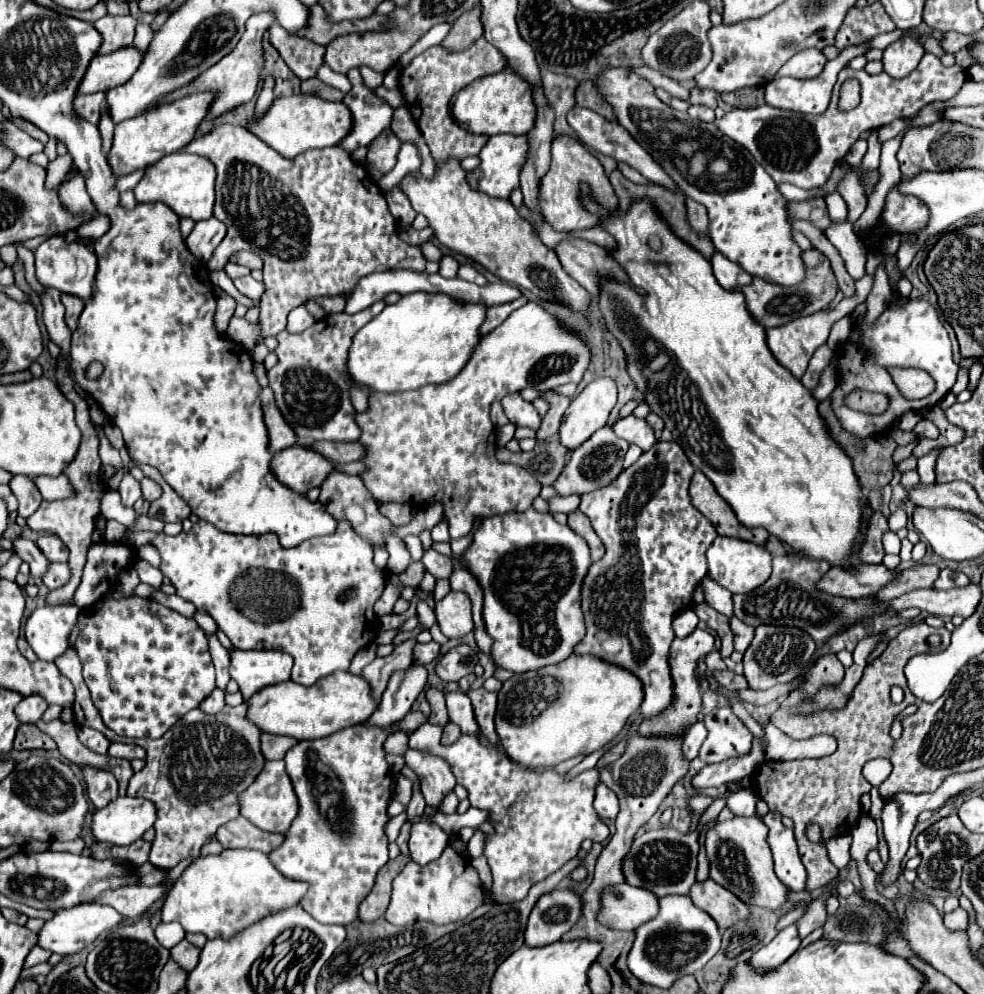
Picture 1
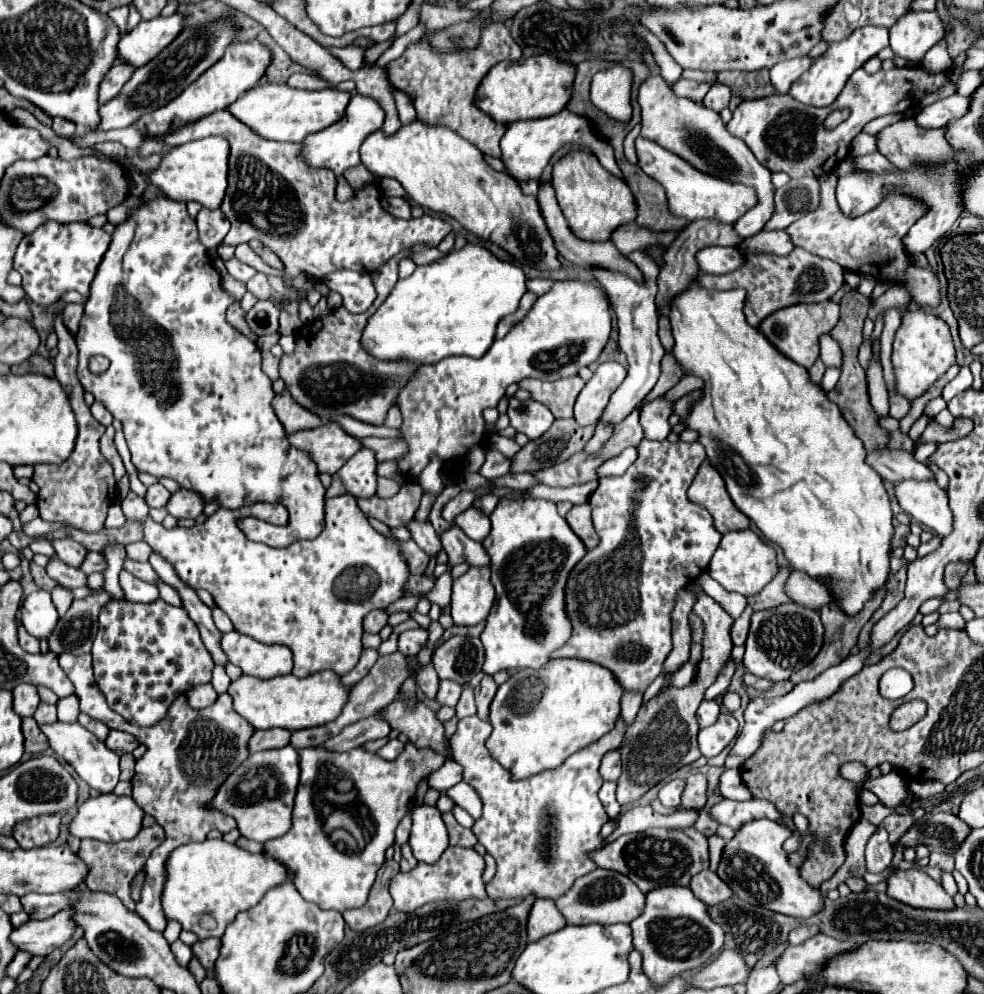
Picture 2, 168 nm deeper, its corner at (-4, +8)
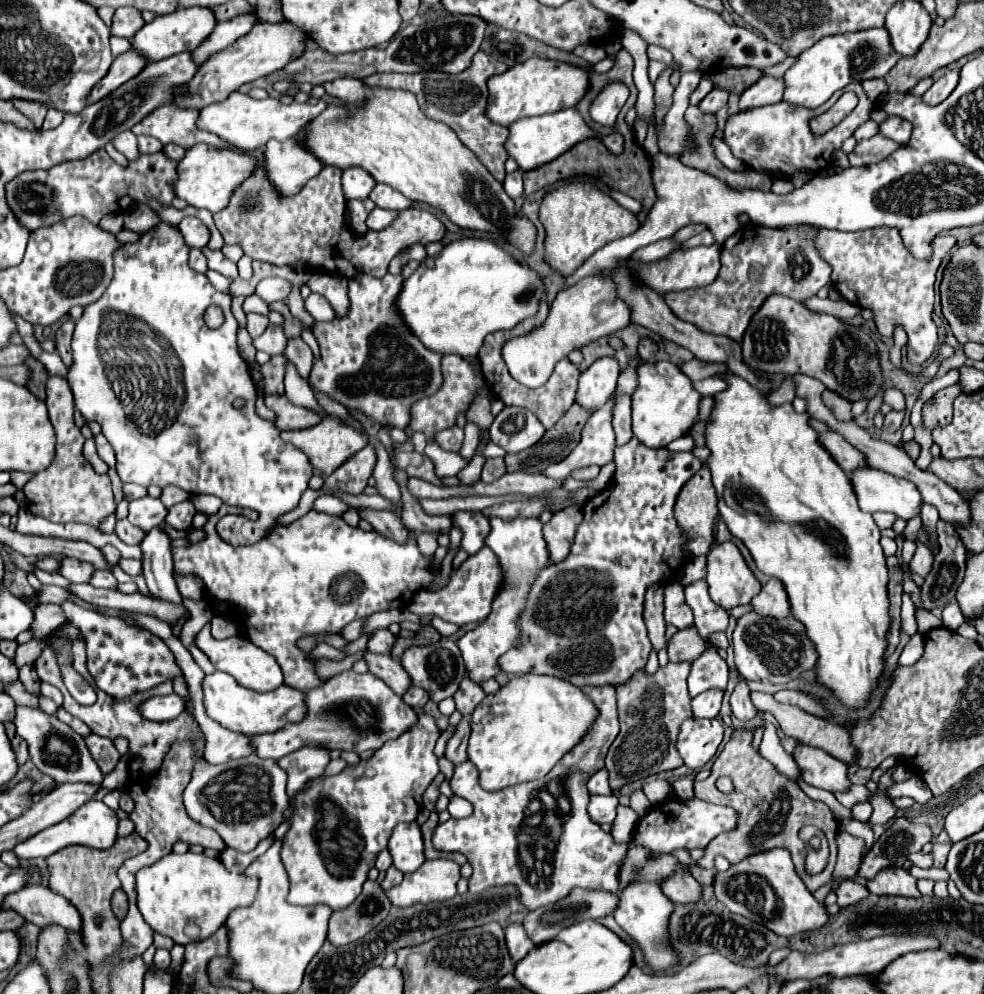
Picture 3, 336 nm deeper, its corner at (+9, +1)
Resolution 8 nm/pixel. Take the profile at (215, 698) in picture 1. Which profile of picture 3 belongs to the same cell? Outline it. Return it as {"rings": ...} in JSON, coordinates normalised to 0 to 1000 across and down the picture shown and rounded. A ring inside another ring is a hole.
{"rings":[[[180,698],[174,700],[158,700],[158,702],[149,702],[147,706],[143,706],[141,716],[145,722],[149,724],[172,724],[172,722],[180,722],[184,716],[188,714],[188,706],[186,702],[182,702]]]}

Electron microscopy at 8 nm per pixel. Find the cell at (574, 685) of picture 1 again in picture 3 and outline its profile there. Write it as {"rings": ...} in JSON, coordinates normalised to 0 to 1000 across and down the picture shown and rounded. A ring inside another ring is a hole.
{"rings":[[[523,680],[479,718],[475,761],[487,775],[487,789],[501,797],[554,781],[590,744],[603,722],[607,712],[586,690],[558,680]]]}

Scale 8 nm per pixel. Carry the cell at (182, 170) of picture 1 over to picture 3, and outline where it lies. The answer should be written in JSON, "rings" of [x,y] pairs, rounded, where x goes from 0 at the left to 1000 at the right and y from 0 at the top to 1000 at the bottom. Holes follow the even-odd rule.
{"rings":[[[200,145],[190,151],[188,159],[182,163],[180,173],[180,197],[186,199],[192,207],[208,209],[214,215],[231,209],[237,193],[257,175],[259,171],[259,159],[251,153],[237,153],[233,149],[221,149],[212,145]]]}

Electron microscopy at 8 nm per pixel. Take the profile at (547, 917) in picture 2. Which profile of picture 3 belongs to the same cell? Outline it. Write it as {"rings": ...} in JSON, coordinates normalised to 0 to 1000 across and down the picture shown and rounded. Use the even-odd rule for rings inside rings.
{"rings":[[[519,930],[513,934],[513,948],[515,948],[515,956],[519,960],[519,966],[523,970],[527,966],[532,966],[536,962],[536,958],[542,954],[542,950],[529,930]]]}

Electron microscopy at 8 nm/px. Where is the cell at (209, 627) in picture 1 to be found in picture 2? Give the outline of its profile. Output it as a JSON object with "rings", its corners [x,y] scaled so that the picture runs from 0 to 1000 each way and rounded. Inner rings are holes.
{"rings":[[[163,585],[160,591],[162,593],[163,602],[167,603],[167,605],[173,607],[174,609],[180,611],[185,610],[184,602],[178,593],[176,593],[174,590],[170,589],[166,585]]]}

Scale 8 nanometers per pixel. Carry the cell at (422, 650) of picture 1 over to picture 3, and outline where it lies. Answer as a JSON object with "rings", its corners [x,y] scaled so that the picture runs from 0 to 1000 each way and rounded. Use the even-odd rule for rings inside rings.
{"rings":[[[385,632],[385,634],[381,634],[381,636],[375,640],[373,652],[379,654],[379,656],[383,656],[383,658],[395,658],[399,646],[401,646],[401,640],[399,640],[393,632]]]}

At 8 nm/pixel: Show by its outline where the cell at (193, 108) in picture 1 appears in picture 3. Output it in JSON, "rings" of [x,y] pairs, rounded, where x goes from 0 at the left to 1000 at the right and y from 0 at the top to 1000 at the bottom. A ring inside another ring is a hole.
{"rings":[[[288,20],[284,24],[265,22],[253,34],[249,34],[249,38],[243,38],[237,46],[233,46],[233,50],[227,50],[225,54],[212,58],[212,62],[208,62],[208,66],[204,66],[196,76],[196,80],[192,82],[192,87],[196,87],[196,95],[192,95],[192,99],[178,99],[178,103],[180,107],[196,107],[196,109],[212,107],[212,103],[225,103],[245,85],[273,76],[292,66],[294,62],[302,60],[310,52],[310,42],[314,40],[316,40],[314,32],[300,26],[294,20]]]}

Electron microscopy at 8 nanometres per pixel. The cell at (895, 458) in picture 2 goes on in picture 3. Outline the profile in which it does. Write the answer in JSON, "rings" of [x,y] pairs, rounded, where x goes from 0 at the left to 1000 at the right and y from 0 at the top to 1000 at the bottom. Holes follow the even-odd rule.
{"rings":[[[834,435],[832,447],[847,459],[847,463],[859,475],[867,473],[867,469],[879,469],[879,461],[875,461],[875,457],[871,457],[871,453],[867,453],[867,449],[863,449],[863,445],[859,445],[859,441],[855,441],[853,437]]]}

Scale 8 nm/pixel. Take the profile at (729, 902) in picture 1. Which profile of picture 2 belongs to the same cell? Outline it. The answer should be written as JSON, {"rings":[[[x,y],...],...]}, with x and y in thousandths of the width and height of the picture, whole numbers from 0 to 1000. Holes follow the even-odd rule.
{"rings":[[[711,876],[709,880],[705,880],[705,884],[701,886],[701,894],[722,912],[740,906],[746,900],[744,894],[726,876]]]}

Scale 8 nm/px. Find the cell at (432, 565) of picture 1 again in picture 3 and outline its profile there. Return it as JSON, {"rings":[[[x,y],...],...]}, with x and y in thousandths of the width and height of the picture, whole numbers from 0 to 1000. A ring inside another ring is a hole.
{"rings":[[[367,511],[365,515],[367,523],[373,523],[383,535],[391,537],[393,541],[399,541],[403,545],[412,545],[414,531],[410,529],[405,517],[397,513],[379,513],[379,511]]]}

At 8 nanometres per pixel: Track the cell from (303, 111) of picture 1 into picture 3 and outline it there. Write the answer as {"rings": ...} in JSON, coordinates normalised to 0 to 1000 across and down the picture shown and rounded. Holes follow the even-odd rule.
{"rings":[[[237,93],[237,95],[233,95],[231,101],[204,109],[202,119],[200,119],[200,129],[221,135],[233,147],[239,147],[243,151],[265,151],[277,139],[279,141],[298,139],[302,133],[306,133],[312,127],[312,123],[316,123],[322,115],[326,115],[326,111],[330,111],[330,107],[332,105],[328,101],[324,101],[322,105],[298,103],[294,107],[290,107],[282,99],[257,101],[251,95]]]}

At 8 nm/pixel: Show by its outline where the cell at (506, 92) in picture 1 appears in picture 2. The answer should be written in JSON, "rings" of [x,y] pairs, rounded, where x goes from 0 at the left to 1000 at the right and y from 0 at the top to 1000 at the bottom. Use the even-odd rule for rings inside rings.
{"rings":[[[547,55],[528,61],[508,61],[502,65],[484,90],[484,106],[504,124],[522,124],[528,120],[557,118],[573,110],[579,100],[579,90],[585,69],[577,63]]]}

